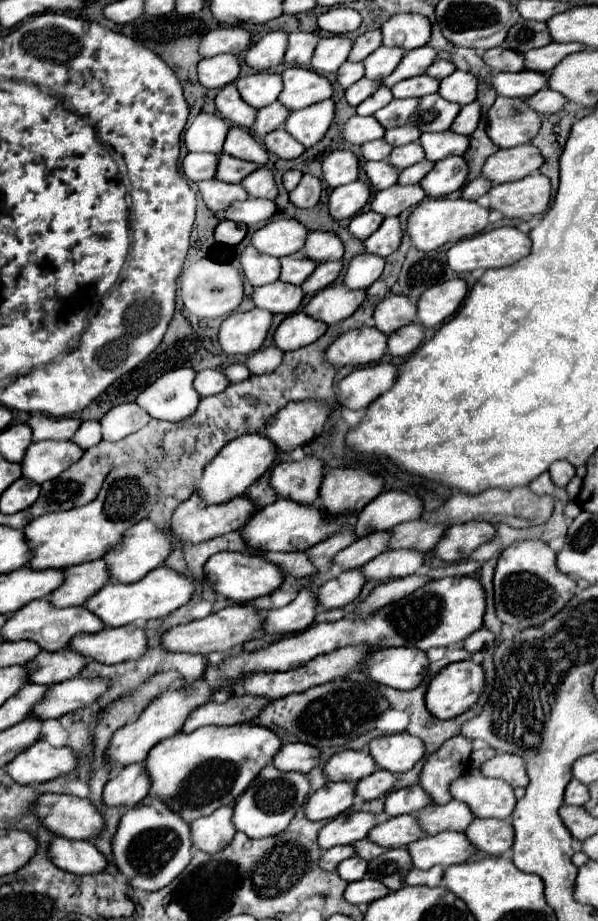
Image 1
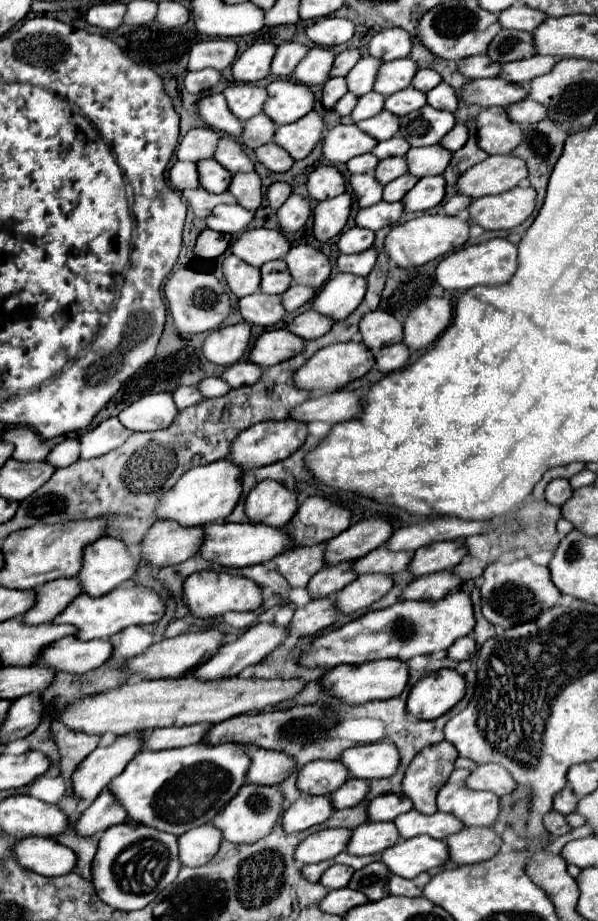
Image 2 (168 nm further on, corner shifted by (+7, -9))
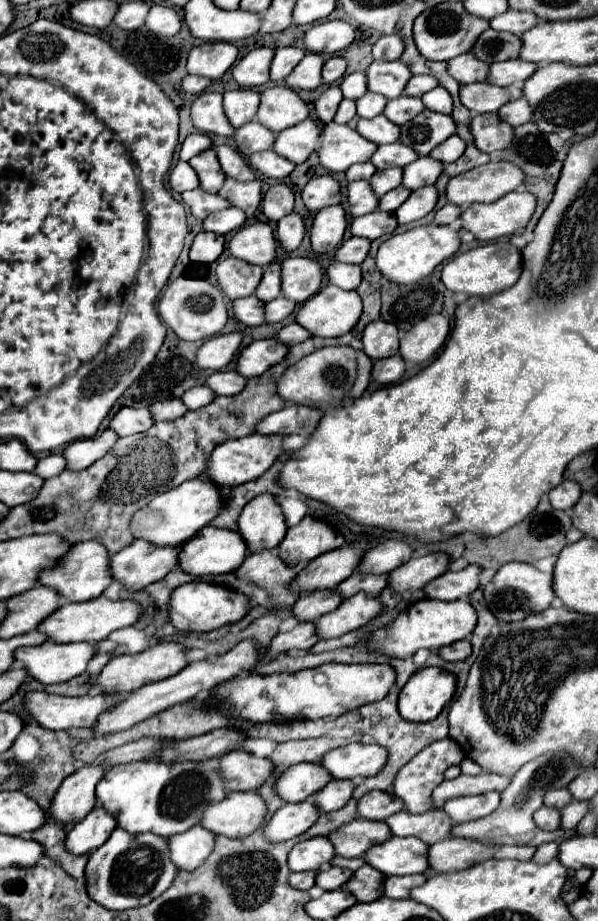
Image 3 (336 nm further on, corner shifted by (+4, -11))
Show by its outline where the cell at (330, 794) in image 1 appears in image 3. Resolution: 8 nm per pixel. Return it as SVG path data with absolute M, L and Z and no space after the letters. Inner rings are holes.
M305 799L299 803L287 803L267 823L265 837L271 843L289 841L305 833L309 827L313 827L317 819L319 819L319 809L311 799Z

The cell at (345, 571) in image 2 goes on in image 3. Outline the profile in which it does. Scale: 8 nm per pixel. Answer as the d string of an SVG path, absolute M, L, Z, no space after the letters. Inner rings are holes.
M335 589L305 591L299 601L293 605L293 615L297 621L315 621L321 615L337 609L343 597Z

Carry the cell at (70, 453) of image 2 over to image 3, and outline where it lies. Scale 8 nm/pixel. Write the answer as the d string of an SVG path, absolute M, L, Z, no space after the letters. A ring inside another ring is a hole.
M49 455L49 457L39 459L35 473L43 479L49 479L49 477L55 477L61 471L65 471L65 467L67 467L67 461L63 455Z

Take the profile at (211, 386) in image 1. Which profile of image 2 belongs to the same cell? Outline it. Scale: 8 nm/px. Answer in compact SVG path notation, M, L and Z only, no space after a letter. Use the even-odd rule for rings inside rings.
M178 387L178 389L172 393L172 397L174 397L174 403L176 403L178 411L182 411L182 409L186 409L186 407L190 407L190 405L196 405L200 399L204 399L204 397L200 395L198 387Z

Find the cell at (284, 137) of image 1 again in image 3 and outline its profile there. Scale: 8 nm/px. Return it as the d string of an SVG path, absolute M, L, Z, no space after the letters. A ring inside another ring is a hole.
M273 149L251 155L249 163L253 169L257 169L259 173L263 173L265 177L271 177L271 179L283 179L295 169L295 163L291 163L285 157L279 157Z

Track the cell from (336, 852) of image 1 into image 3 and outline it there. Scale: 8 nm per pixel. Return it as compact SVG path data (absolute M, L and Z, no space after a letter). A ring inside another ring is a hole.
M303 871L303 873L293 873L289 883L295 887L295 889L311 889L315 885L315 875L317 871Z

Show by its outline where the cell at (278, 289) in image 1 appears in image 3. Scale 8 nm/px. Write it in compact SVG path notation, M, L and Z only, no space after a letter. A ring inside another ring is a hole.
M255 295L235 299L233 301L235 317L245 325L263 325L265 323L265 303L259 301Z

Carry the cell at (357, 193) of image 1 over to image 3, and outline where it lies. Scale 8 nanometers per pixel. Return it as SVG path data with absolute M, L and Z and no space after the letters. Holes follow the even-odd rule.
M343 205L323 207L311 227L311 245L317 253L331 253L343 239L347 229L347 217Z

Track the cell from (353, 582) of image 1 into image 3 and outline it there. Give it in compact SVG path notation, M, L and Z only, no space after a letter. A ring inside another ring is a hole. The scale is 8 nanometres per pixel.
M297 623L291 631L279 633L271 641L267 655L275 657L279 653L287 653L289 649L309 651L317 641L319 641L319 635L317 635L317 629L315 629L315 623Z

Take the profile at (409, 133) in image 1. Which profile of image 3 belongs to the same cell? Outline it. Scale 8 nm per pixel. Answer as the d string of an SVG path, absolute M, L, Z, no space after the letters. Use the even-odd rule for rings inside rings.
M395 141L389 145L379 145L377 151L371 157L371 163L377 169L389 169L389 167L405 167L407 163L415 161L419 155L411 147L405 147L403 143Z

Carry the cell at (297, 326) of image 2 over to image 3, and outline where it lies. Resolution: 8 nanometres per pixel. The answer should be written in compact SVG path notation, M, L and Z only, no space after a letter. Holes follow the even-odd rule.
M291 323L291 325L285 325L281 331L279 331L279 341L285 343L287 347L293 347L297 343L303 343L303 339L309 339L311 333L301 327L299 323Z

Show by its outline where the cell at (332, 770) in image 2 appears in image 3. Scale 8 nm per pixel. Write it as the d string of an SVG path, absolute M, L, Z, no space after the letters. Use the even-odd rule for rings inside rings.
M299 763L289 767L277 781L277 795L285 801L303 801L321 791L333 777L321 763Z

